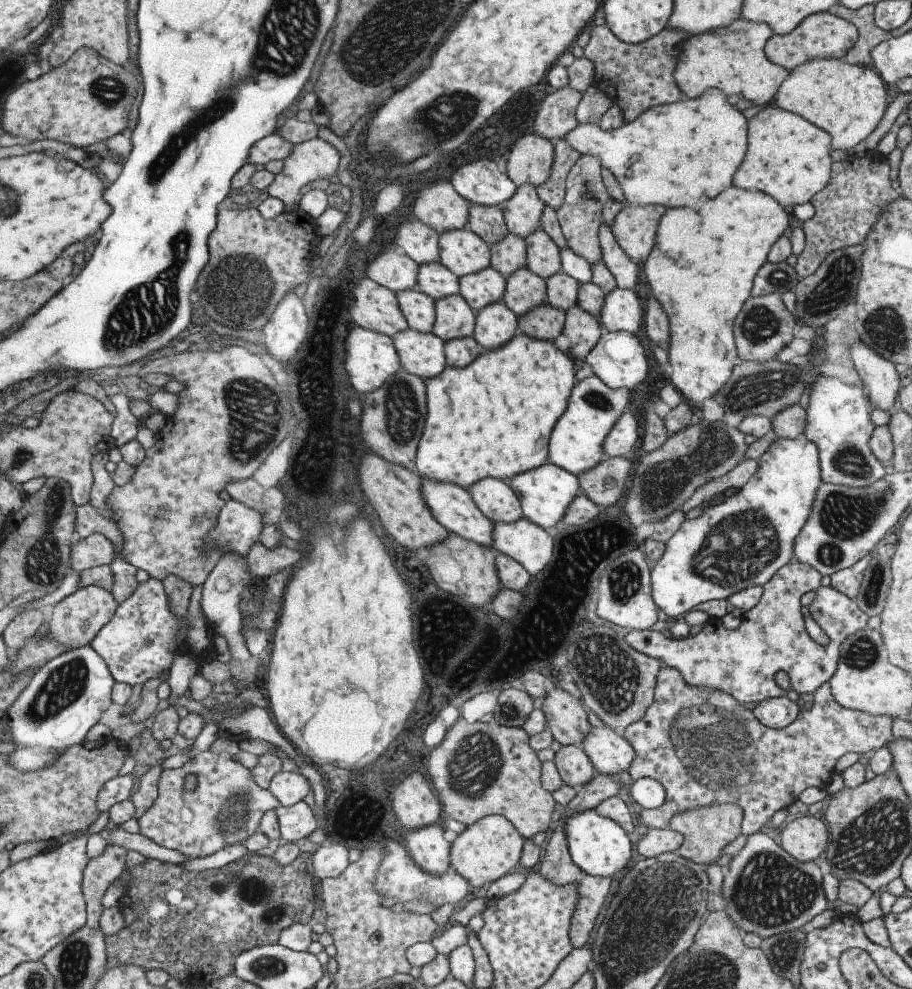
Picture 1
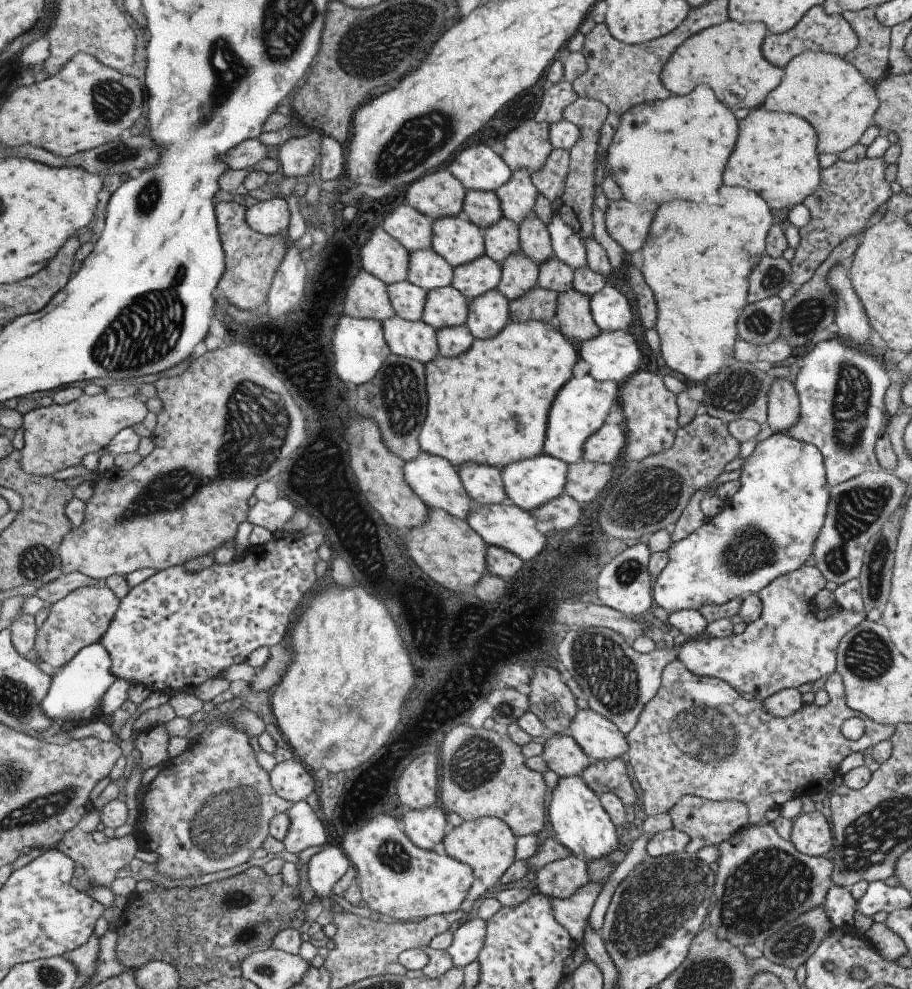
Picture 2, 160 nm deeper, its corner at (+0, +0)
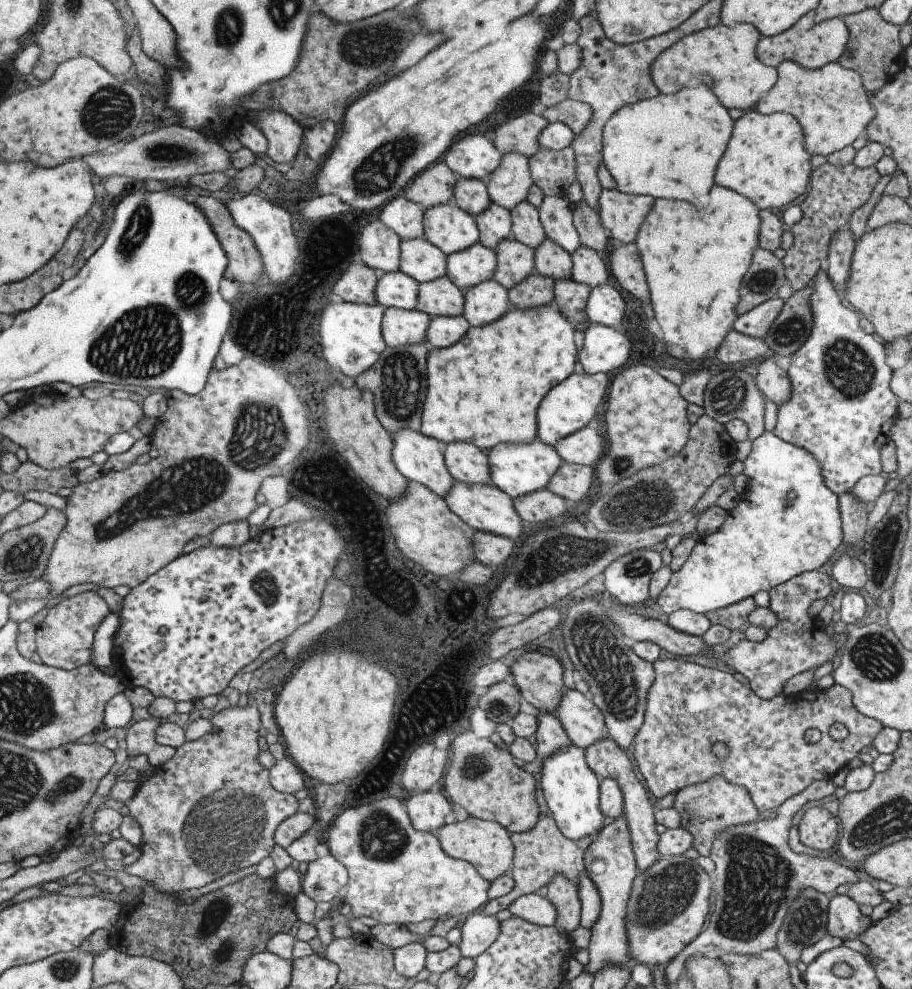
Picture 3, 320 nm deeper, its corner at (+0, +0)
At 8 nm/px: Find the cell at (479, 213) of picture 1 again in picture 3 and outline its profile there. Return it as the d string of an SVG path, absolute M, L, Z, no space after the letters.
M458 177L454 184L452 201L471 216L485 210L491 202L484 180Z

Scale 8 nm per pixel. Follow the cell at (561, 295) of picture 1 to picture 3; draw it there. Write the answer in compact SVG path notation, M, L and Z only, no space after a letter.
M546 236L533 250L533 272L552 280L570 278L572 262L566 250Z

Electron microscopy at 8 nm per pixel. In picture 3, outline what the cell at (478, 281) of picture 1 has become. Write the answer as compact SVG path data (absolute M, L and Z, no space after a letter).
M479 241L446 256L446 277L461 291L491 279L496 256Z

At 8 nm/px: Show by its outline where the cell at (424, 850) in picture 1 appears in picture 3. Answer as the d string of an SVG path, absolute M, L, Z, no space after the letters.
M438 785L409 796L405 800L405 808L412 825L418 831L429 831L435 835L443 825L443 818L449 814L451 805Z

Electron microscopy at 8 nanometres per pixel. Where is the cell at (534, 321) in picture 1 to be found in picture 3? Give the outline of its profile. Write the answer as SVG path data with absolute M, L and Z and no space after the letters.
M531 272L523 280L508 288L508 299L511 305L518 309L547 305L552 300L553 285L551 277Z

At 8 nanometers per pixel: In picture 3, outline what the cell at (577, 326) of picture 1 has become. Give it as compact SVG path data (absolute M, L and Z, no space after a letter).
M571 278L557 279L553 282L551 306L557 306L557 310L573 324L587 321L585 305L590 288Z

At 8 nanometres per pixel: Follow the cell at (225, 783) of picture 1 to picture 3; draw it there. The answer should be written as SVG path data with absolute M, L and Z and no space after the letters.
M253 689L248 691L248 703L245 707L238 706L222 709L215 713L209 720L212 724L213 731L204 734L201 738L194 741L184 741L184 744L175 749L174 755L161 766L154 768L154 771L141 784L139 784L139 791L135 796L126 801L128 808L128 815L137 822L142 832L143 842L140 844L141 854L133 863L131 863L125 870L129 875L137 876L145 882L150 882L157 887L157 892L162 894L169 894L181 892L181 890L191 890L191 888L201 888L205 884L209 884L215 878L221 878L222 875L229 874L230 871L241 870L251 864L257 864L262 858L265 858L270 853L274 845L273 831L277 830L277 825L286 818L297 813L297 801L292 794L280 793L276 791L268 779L268 769L263 768L257 761L256 756L260 751L257 747L257 736L262 733L259 722L259 715L253 701Z

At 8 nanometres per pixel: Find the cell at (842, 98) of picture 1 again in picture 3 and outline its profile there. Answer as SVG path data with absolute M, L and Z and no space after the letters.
M781 61L775 69L777 82L769 92L761 94L755 110L759 114L785 113L795 118L802 128L803 148L809 156L827 156L864 134L875 108L870 104L861 76L855 71L842 67L837 61L812 71L793 61Z

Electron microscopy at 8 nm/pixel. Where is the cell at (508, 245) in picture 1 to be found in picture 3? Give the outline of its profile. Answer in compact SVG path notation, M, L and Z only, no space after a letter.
M493 201L485 210L472 217L478 230L478 241L485 248L494 250L494 246L500 240L511 236L510 212Z

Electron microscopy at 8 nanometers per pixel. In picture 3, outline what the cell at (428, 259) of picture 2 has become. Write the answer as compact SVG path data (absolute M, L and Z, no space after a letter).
M424 237L400 239L398 269L419 283L446 274L446 256Z

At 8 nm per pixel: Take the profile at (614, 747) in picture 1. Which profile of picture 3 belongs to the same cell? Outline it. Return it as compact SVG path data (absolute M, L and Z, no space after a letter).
M564 686L564 693L561 695L553 713L563 727L570 742L575 746L581 747L583 750L592 745L596 740L608 737L604 730L604 720L599 708L587 699L585 695L575 689L567 689Z

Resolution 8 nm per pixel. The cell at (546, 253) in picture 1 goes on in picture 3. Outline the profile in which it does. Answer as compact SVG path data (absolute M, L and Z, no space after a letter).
M523 199L510 208L511 236L534 249L546 236L538 217L538 210Z

